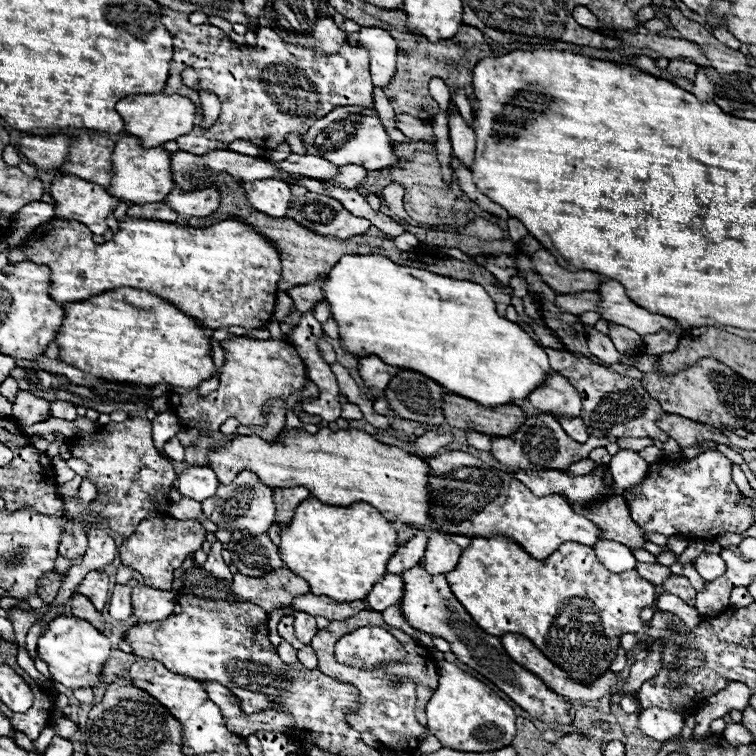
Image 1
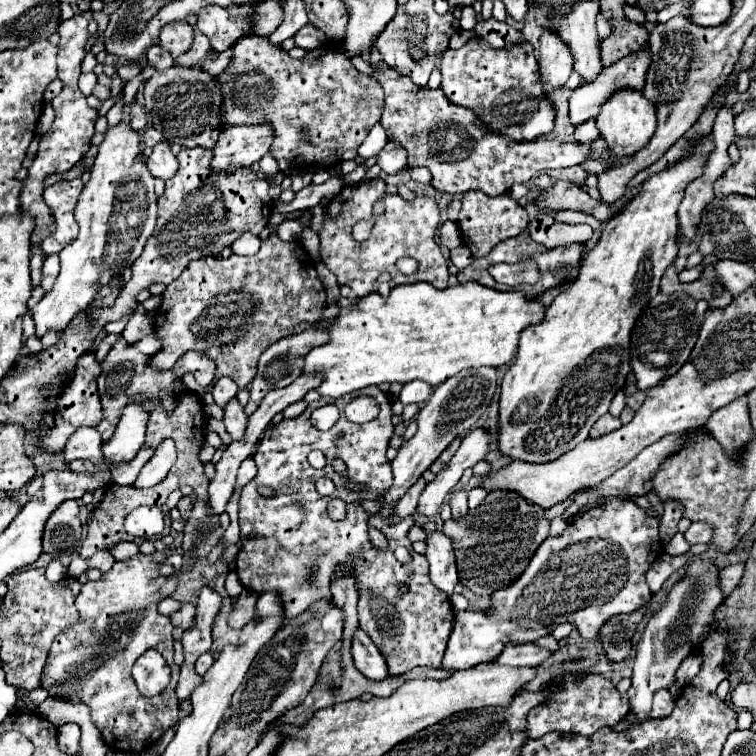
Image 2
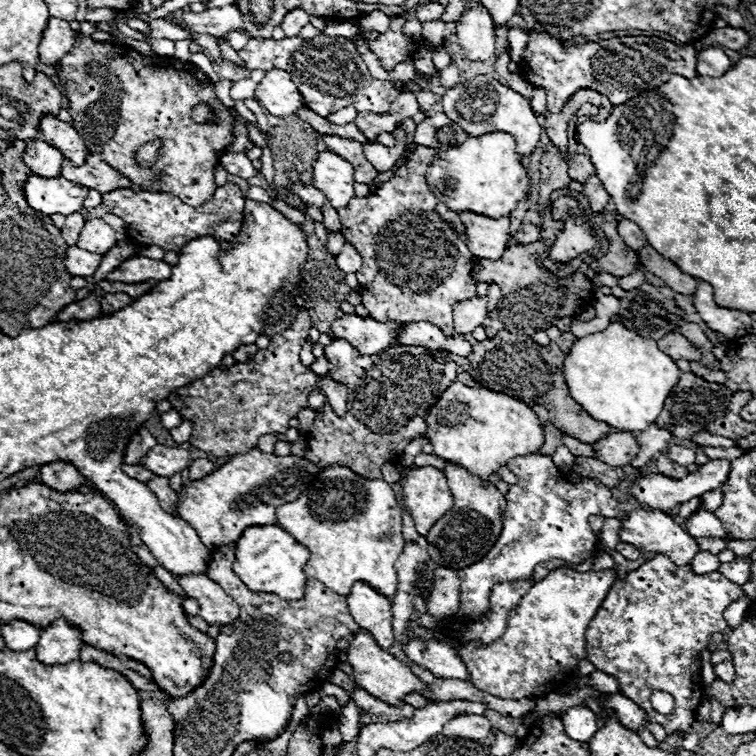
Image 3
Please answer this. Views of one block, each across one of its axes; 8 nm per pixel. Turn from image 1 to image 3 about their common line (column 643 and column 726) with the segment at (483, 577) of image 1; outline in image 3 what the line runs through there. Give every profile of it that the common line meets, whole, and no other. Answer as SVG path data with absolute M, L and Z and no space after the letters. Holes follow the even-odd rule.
M658 554L652 560L644 562L638 570L626 574L624 580L618 580L606 602L598 608L596 618L590 622L586 632L586 658L594 664L596 670L606 672L616 678L620 684L620 692L626 694L632 702L636 702L642 710L646 710L646 720L662 724L666 734L690 732L696 710L704 698L700 684L700 654L708 648L708 636L712 632L722 632L728 636L730 626L724 620L724 610L744 596L742 586L730 582L722 574L690 574L690 566L674 566L666 556ZM656 692L670 692L676 700L674 712L664 716L658 714L650 706L650 696Z

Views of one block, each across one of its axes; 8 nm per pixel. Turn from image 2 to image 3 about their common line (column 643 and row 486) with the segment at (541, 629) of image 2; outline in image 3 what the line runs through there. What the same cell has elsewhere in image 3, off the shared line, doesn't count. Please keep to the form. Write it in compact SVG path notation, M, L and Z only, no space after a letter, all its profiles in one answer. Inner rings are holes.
M528 454L510 460L508 470L516 474L518 482L510 486L506 494L506 512L502 522L502 534L492 546L490 554L476 562L474 566L462 568L460 578L460 614L478 616L488 608L490 588L504 580L528 578L534 572L538 562L552 558L562 558L574 564L590 558L594 550L594 532L588 526L592 514L604 518L618 518L618 502L614 500L608 486L596 478L582 478L578 484L570 484L558 466L552 462L552 456Z

